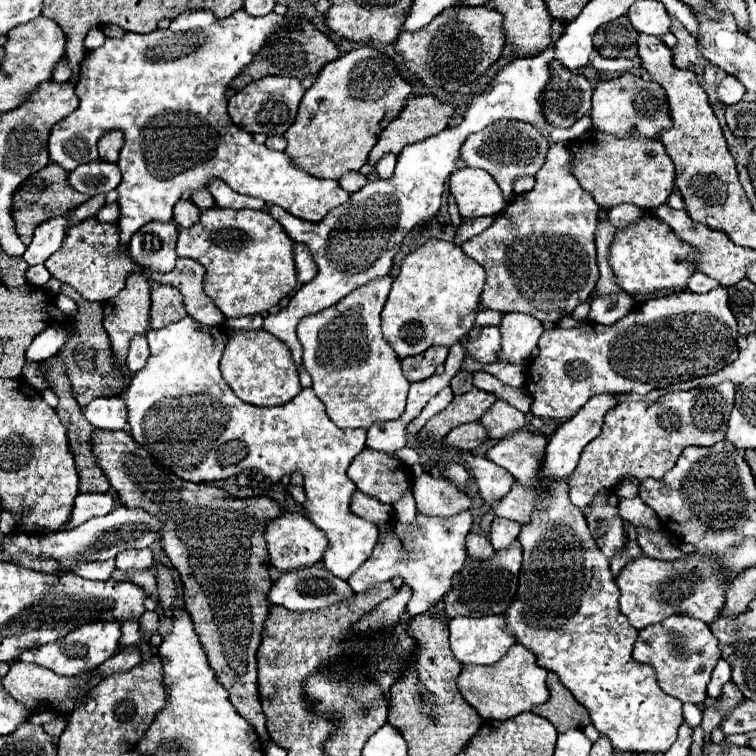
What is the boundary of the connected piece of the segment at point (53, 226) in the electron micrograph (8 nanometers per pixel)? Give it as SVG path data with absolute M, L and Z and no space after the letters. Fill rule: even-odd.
M62 214L62 216L56 216L56 218L42 222L36 228L34 238L32 238L32 242L22 258L30 266L44 264L50 258L50 254L62 246L64 236L68 232L68 226L70 226L70 214Z

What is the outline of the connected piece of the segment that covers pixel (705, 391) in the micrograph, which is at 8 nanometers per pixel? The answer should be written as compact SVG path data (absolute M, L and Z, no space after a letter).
M722 382L716 388L694 388L693 390L670 390L656 402L620 402L616 408L612 408L604 416L604 426L598 438L594 438L580 454L580 462L576 466L576 474L568 478L570 486L570 502L578 508L588 506L594 496L600 492L610 492L616 488L616 484L622 482L622 478L632 476L636 480L644 478L656 478L660 480L678 460L682 450L686 446L712 446L720 440L724 440L728 414L734 406L734 384Z

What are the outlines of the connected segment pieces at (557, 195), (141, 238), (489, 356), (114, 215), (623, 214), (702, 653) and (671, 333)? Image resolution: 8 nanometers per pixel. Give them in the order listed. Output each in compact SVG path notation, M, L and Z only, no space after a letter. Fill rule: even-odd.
M564 142L552 144L546 156L546 164L536 174L536 186L526 192L518 194L494 220L490 228L482 234L472 236L462 244L462 250L468 258L480 262L486 272L484 290L480 294L480 302L484 308L496 312L524 312L540 322L556 324L562 316L572 314L572 310L590 298L600 272L596 266L596 244L594 232L598 224L600 206L596 206L594 198L572 178L568 172L570 152Z
M148 222L130 240L130 256L148 272L170 272L176 262L178 226L174 222Z
M486 326L480 330L480 334L474 340L466 342L466 350L468 354L476 360L476 362L496 362L498 360L498 348L500 348L500 332L496 326Z
M118 202L102 206L98 210L98 214L96 214L96 220L100 220L100 222L116 222L118 218L120 218L120 206L118 206Z
M620 204L620 206L614 206L612 210L608 210L608 220L616 230L626 230L628 224L636 222L644 214L646 214L644 208L638 208L632 204Z
M670 616L638 632L632 658L654 668L656 680L666 694L678 698L680 702L702 704L706 700L706 684L710 682L710 674L720 660L720 648L716 636L710 632L710 626L702 620Z
M720 286L706 294L682 290L640 304L640 320L632 320L632 324L630 320L622 320L612 326L586 324L572 330L546 328L538 340L538 350L540 354L528 366L526 376L526 390L534 400L532 414L544 420L568 420L596 394L636 392L644 396L650 390L708 376L732 364L736 358L736 318L730 312L726 288Z

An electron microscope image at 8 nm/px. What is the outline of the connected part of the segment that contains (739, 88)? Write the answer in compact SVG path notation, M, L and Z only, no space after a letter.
M724 78L718 86L718 98L720 102L724 102L726 106L732 106L732 104L738 104L742 100L742 96L746 94L746 88L740 80L736 78Z

